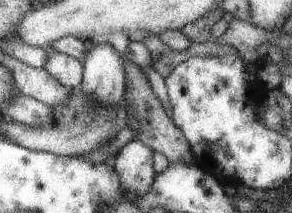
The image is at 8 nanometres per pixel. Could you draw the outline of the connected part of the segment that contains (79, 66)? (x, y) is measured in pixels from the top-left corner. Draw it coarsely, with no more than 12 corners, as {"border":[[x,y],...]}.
{"border":[[49,48],[45,67],[64,86],[78,90],[83,63]]}

